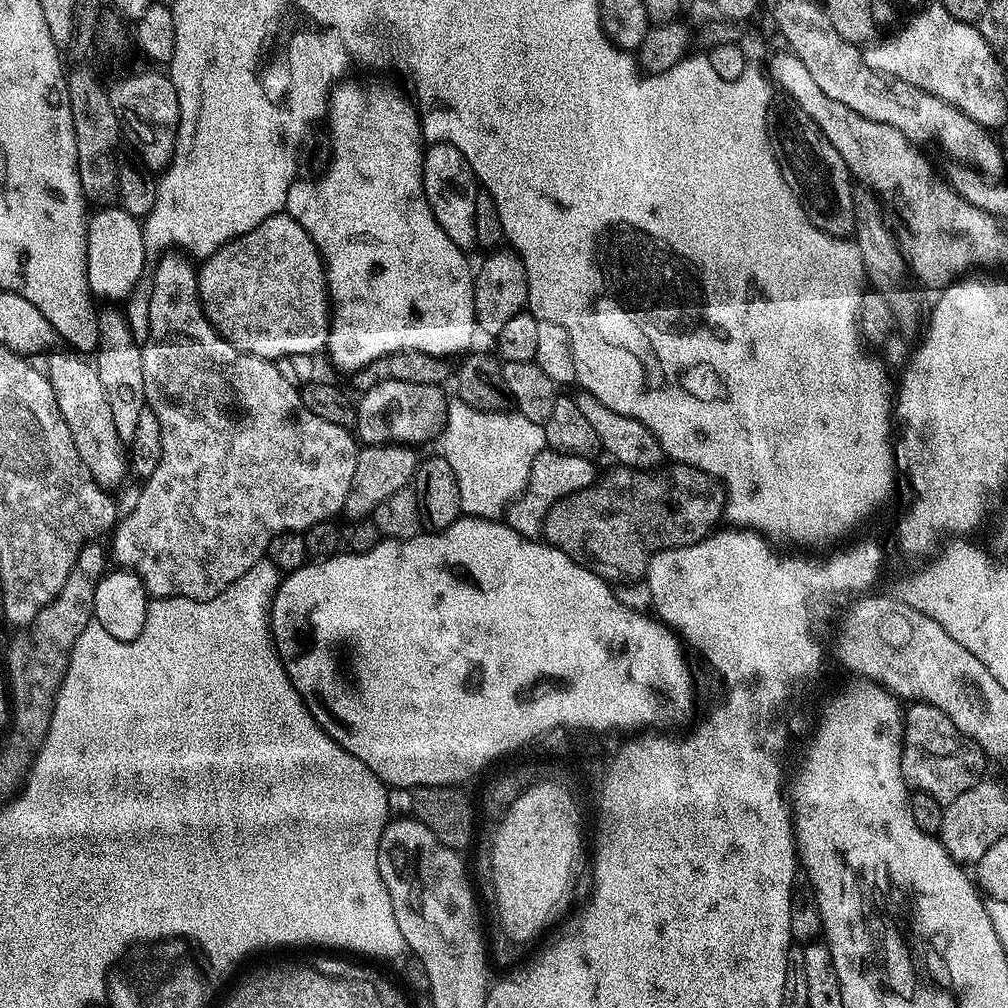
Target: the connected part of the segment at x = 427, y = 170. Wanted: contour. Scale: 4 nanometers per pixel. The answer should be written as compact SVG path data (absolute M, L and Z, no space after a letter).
M432 144L424 153L424 197L442 230L454 242L454 246L465 250L477 247L475 240L475 200L478 195L476 175L470 170L466 158L454 146Z

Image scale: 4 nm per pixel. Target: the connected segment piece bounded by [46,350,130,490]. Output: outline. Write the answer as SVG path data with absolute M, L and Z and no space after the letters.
M63 351L47 353L49 356L46 375L54 390L54 398L58 398L58 410L62 418L66 418L66 426L70 426L70 434L74 434L74 444L78 446L78 454L82 462L86 462L92 477L103 488L115 489L115 484L122 483L124 475L129 474L130 460L126 453L125 441L118 438L114 417L110 415L106 386L102 386L102 378L98 378L95 363L88 361L87 364L84 361L87 359L75 351Z

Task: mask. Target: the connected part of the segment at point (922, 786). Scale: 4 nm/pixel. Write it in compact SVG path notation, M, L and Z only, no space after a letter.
M919 702L913 703L909 708L912 709L904 712L904 749L902 750L902 774L909 786L917 792L930 794L936 800L947 802L958 798L958 794L966 794L966 790L970 790L985 779L984 752L970 737L959 731L958 726L954 726L954 722L946 714L942 714L942 710Z

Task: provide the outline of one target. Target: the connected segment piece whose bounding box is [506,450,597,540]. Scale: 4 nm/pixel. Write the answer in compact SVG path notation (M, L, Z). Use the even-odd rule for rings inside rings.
M551 450L540 452L532 467L532 480L528 491L508 509L507 523L511 524L518 534L531 540L540 540L544 535L544 523L553 508L579 493L589 491L597 483L594 465L592 460L570 454Z

